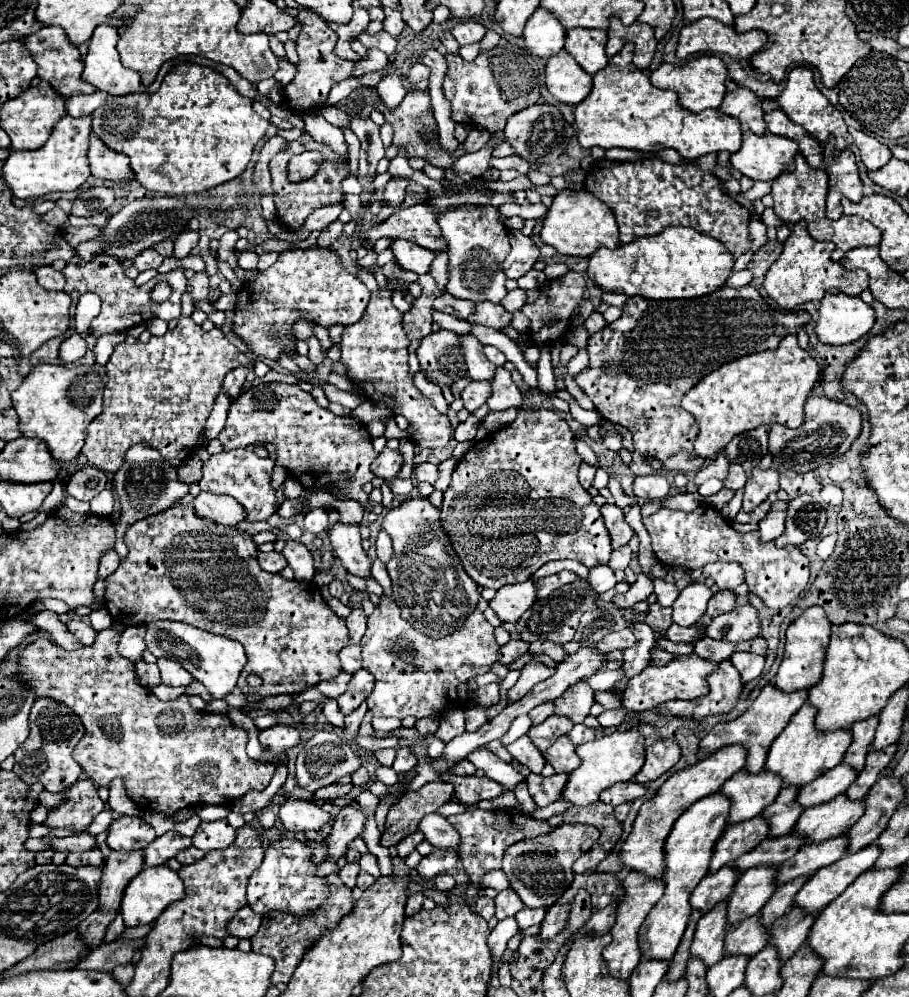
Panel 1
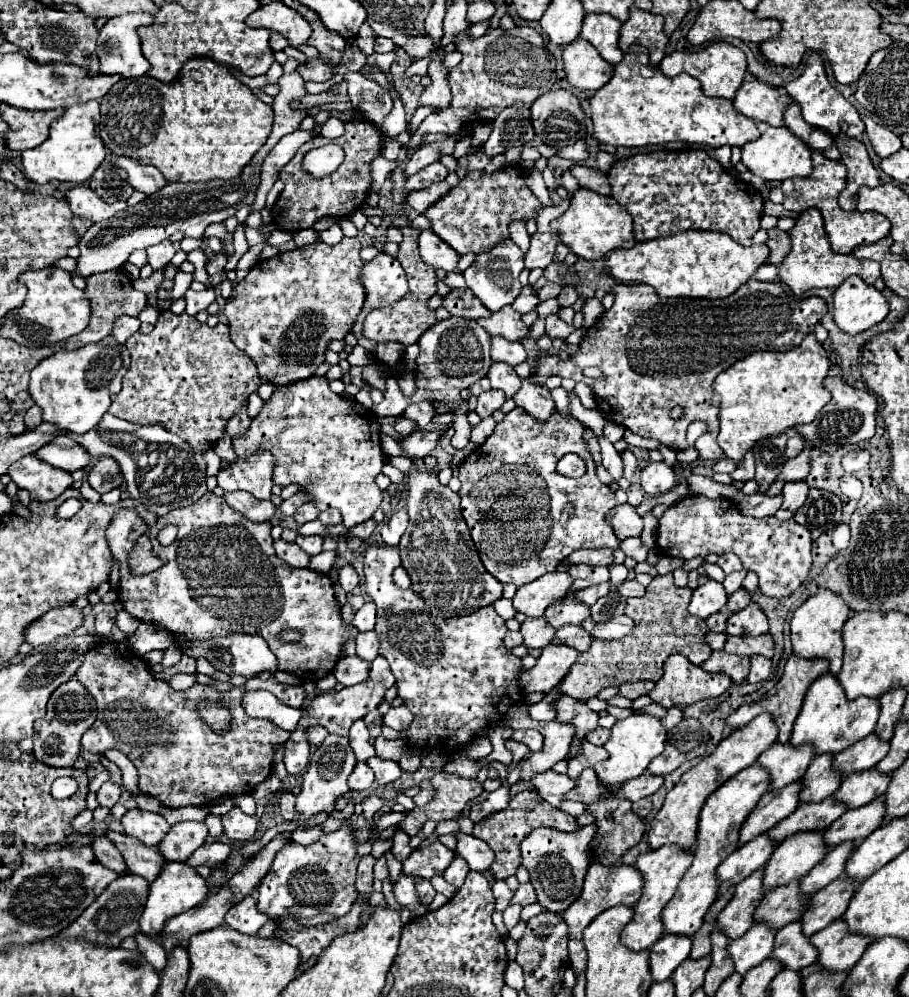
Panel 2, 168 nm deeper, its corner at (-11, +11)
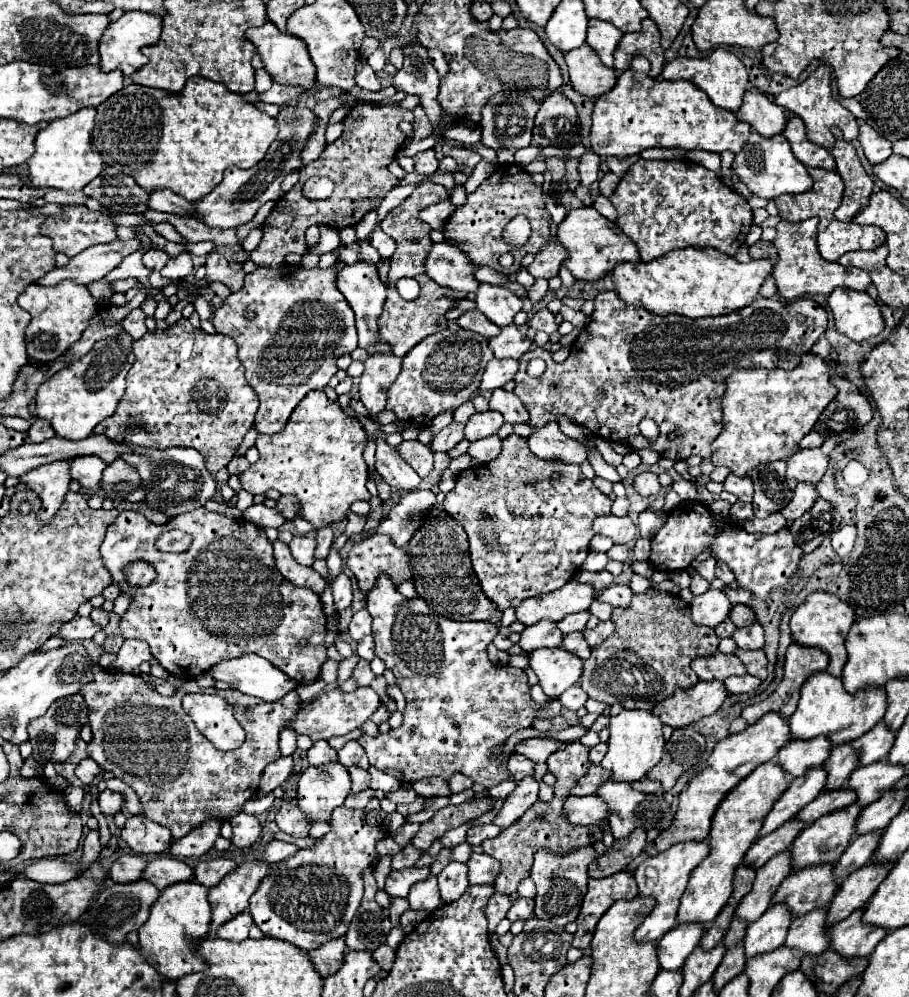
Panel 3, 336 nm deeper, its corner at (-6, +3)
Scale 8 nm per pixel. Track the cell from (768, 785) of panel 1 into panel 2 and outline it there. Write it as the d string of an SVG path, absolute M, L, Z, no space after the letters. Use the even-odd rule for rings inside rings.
M773 745L759 755L757 763L763 765L771 775L771 789L781 789L805 775L809 761L813 759L813 749L793 749L793 745Z

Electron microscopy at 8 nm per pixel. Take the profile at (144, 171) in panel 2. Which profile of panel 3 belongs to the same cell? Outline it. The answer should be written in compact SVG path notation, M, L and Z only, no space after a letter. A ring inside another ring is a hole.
M156 189L148 195L148 207L154 211L184 215L184 213L188 213L188 205L192 205L192 203L176 193L172 193L170 189Z

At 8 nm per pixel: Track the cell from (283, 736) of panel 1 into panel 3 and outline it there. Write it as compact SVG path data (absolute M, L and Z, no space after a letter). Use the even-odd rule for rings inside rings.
M316 741L310 749L308 749L308 761L310 765L324 765L328 761L336 759L336 749L332 749L328 745L328 741Z

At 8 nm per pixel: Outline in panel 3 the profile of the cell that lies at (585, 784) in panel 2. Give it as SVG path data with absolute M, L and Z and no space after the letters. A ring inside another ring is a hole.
M606 781L598 787L596 791L596 797L602 799L606 805L608 805L608 815L610 815L610 827L614 829L614 837L620 839L620 837L626 837L632 829L636 827L642 827L642 829L652 829L652 827L658 827L658 829L666 829L670 823L672 823L672 811L670 811L670 805L664 801L664 797L660 795L646 795L646 793L640 793L640 791L634 791L630 787L630 783L614 783L614 781Z

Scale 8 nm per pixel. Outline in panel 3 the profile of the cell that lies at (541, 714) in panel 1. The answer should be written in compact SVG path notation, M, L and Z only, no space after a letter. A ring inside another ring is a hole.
M650 587L646 593L634 595L630 607L614 609L612 621L616 633L606 645L592 647L592 655L584 661L580 687L588 697L608 705L628 697L658 703L676 689L692 687L698 677L690 669L696 657L718 651L718 637L712 627L700 627L690 619L688 603L678 595Z

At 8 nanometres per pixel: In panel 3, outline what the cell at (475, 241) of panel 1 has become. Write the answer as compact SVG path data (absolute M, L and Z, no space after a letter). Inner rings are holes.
M480 283L476 291L476 307L498 327L512 323L514 315L522 309L522 299L504 285Z

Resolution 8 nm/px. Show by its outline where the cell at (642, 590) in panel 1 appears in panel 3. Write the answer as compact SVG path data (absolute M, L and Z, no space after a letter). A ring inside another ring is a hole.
M610 585L598 595L598 599L614 607L628 607L632 601L632 589L628 585Z

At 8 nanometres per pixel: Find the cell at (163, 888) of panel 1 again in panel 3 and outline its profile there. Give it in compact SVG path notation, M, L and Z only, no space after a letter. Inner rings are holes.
M184 881L174 883L168 889L160 893L160 897L154 901L150 909L148 921L138 931L138 947L140 953L146 957L146 961L164 977L170 981L180 979L182 975L196 973L206 969L206 963L202 957L196 957L196 945L194 951L190 951L190 939L204 939L208 933L210 923L210 903L208 903L208 887L200 885L196 881Z

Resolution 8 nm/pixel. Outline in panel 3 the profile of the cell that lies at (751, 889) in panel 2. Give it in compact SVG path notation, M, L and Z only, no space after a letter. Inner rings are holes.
M790 851L778 853L766 865L756 871L756 879L752 883L750 893L746 893L734 911L734 917L740 917L746 923L754 923L768 907L776 885L790 875Z

